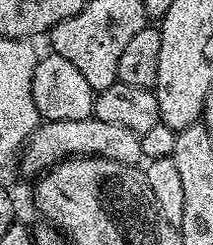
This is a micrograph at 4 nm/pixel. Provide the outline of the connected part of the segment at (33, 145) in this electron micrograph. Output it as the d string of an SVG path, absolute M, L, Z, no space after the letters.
M92 115L76 121L43 121L36 125L21 150L21 173L30 179L38 178L67 157L104 157L136 167L145 161L139 134L117 123L101 123Z

